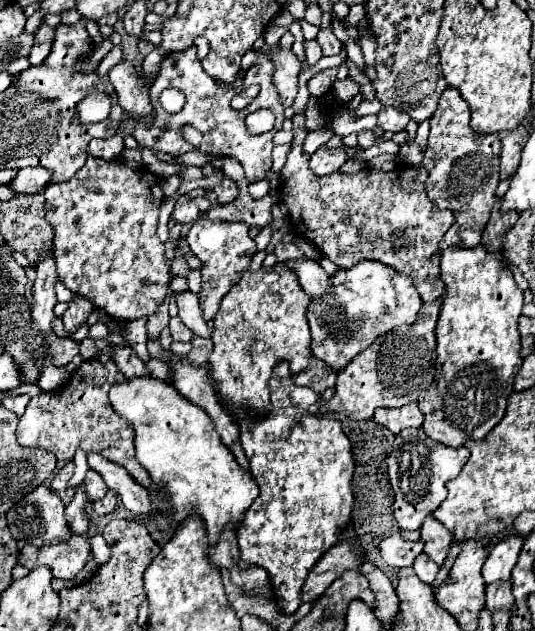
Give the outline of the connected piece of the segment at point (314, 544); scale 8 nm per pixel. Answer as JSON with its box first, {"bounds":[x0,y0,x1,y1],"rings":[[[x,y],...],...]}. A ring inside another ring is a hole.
{"bounds":[238,377,354,615],"rings":[[[272,377],[269,380],[270,397],[272,397],[272,409],[268,415],[264,417],[248,417],[244,415],[240,421],[238,421],[238,427],[240,427],[240,443],[244,447],[244,453],[250,461],[250,473],[254,475],[258,487],[260,487],[260,495],[258,499],[252,503],[252,507],[246,511],[246,519],[242,523],[242,527],[238,529],[238,545],[240,545],[240,567],[262,567],[268,577],[270,577],[270,587],[272,587],[272,593],[274,593],[274,601],[278,605],[278,611],[282,615],[292,615],[296,613],[296,609],[302,605],[302,597],[300,597],[300,591],[302,591],[302,585],[304,585],[304,579],[308,577],[308,571],[318,563],[320,555],[324,555],[324,551],[328,551],[328,547],[336,545],[338,539],[340,539],[340,533],[350,525],[352,521],[352,507],[354,507],[354,491],[352,491],[352,477],[354,477],[354,459],[352,459],[352,445],[350,445],[350,439],[344,435],[342,431],[342,423],[334,418],[326,418],[322,416],[316,416],[308,414],[308,407],[312,403],[316,403],[316,393],[310,389],[310,387],[298,387],[294,385],[292,377]]]}

